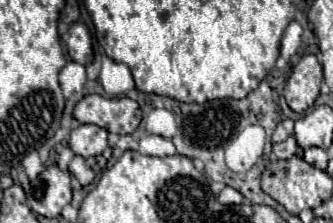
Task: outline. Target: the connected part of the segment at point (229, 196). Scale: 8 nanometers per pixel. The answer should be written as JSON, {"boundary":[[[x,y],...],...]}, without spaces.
{"boundary":[[[225,187],[225,189],[219,193],[219,201],[221,201],[223,205],[241,203],[241,201],[243,201],[243,195],[241,195],[237,189],[233,189],[233,187]]]}

